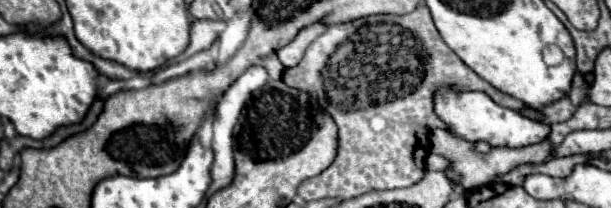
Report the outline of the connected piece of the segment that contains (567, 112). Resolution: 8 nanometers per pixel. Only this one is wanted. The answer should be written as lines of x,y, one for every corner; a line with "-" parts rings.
562,98
562,100
558,100
558,102
550,104
550,106
544,106
542,114
544,114
544,122
546,124
564,122
574,114
574,106
572,106
572,102
568,98

